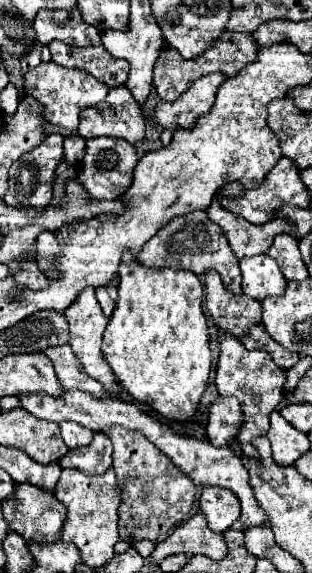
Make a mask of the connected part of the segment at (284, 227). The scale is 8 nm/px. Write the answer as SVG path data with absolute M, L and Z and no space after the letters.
M238 183L224 185L220 189L220 193L214 195L212 205L206 209L208 219L214 221L216 225L220 225L220 229L228 237L228 243L230 243L230 247L236 253L238 259L252 257L252 255L258 255L258 253L266 253L272 247L276 235L290 233L294 229L292 227L294 223L288 221L288 217L274 217L264 225L248 223L242 217L236 217L234 213L230 213L228 209L222 209L220 207L220 195L224 195L224 197L242 197L244 187L238 185Z

